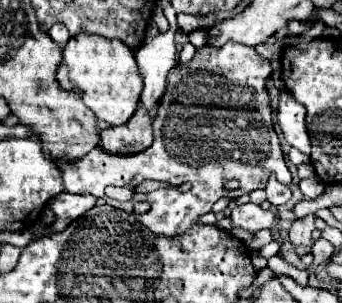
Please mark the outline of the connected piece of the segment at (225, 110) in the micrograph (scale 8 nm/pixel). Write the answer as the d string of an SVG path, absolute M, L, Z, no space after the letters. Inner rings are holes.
M234 41L222 45L222 49L202 45L188 63L178 63L168 73L166 93L154 117L154 143L142 153L132 155L106 153L96 145L78 161L60 157L56 163L62 173L64 191L94 195L128 213L134 211L136 203L148 201L152 205L150 211L136 219L156 235L174 237L186 233L220 197L236 199L254 189L264 189L272 175L278 175L282 185L290 185L292 177L272 127L272 107L266 91L270 71L270 61L260 57L252 47ZM148 179L168 185L140 193L136 187ZM232 179L240 183L234 191L226 189L226 183ZM184 183L190 185L188 191L178 189ZM108 185L128 187L134 191L134 197L126 203L108 199L104 193Z

